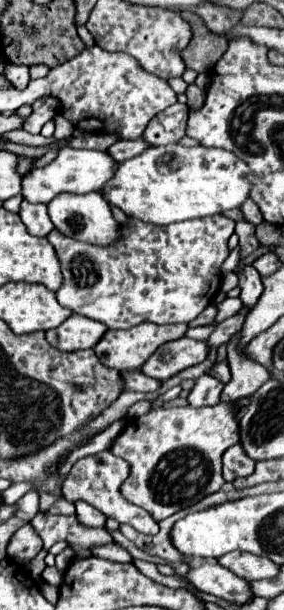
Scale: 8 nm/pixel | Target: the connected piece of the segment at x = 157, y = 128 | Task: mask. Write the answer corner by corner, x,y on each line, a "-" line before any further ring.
176,103
176,105
172,105
170,109
164,109
162,113
158,113
152,121
150,121
150,125
146,127
146,131
144,131
144,135
142,135
142,139
148,143
148,145
168,145
168,143
178,143
180,139
176,139
176,137
182,137
184,135
184,121
182,121
182,125
180,127
176,127
174,129
174,133
170,135
168,131
166,131
166,127
162,125
162,121
168,117
168,115
172,115
172,113
184,113
184,119
188,117
188,107
186,105
180,105
180,103

